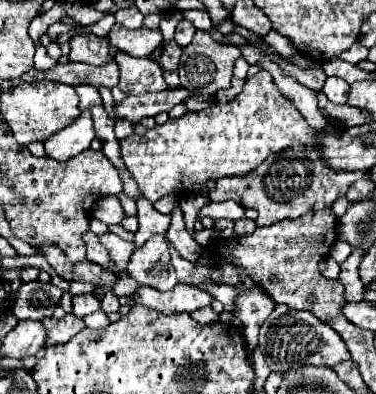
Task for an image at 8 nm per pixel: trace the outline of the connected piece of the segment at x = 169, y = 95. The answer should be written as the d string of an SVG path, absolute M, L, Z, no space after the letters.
M163 90L155 94L141 94L133 96L127 94L121 102L115 102L115 116L139 122L145 116L157 116L159 112L169 112L175 104L181 104L187 98L189 90Z

